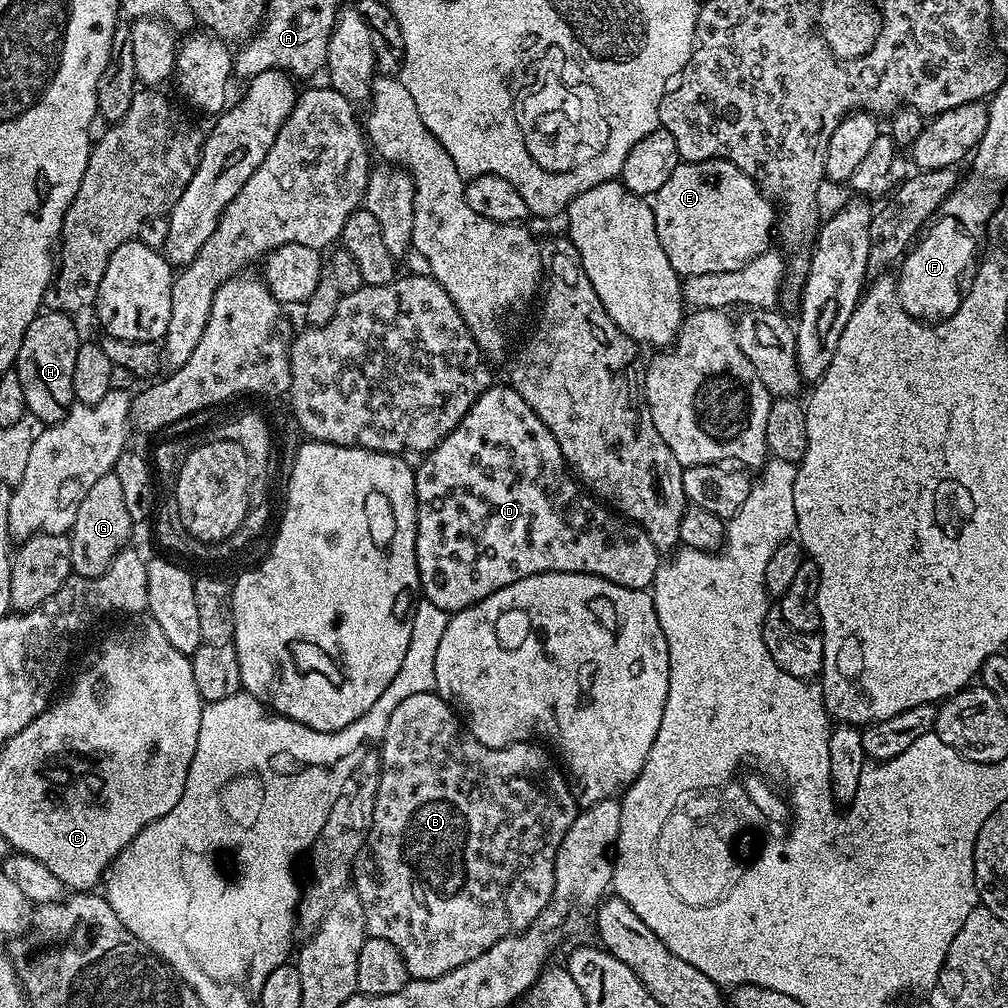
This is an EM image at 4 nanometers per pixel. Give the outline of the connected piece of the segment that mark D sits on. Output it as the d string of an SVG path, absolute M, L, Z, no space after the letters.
M511 386L485 388L474 402L474 406L470 406L470 410L464 415L460 425L421 460L424 461L420 465L417 463L414 468L416 474L416 561L420 575L419 591L423 599L434 602L434 606L455 614L480 600L485 600L490 594L522 578L543 572L585 572L588 576L600 576L603 580L609 580L618 586L641 590L651 589L652 580L662 563L661 553L656 551L654 542L650 542L644 530L631 520L621 518L615 511L605 507L599 499L591 495L590 497L583 496L580 493L581 485L574 479L558 442L554 442L554 434L550 434L542 418L538 418L538 414L534 414L534 410L526 406L526 402Z

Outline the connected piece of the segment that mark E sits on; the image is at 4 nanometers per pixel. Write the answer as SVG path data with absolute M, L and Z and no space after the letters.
M703 160L702 162L682 162L670 174L670 179L662 185L651 201L654 226L658 230L658 242L670 258L677 276L683 278L694 274L722 274L746 266L756 256L769 251L774 240L774 225L778 212L773 201L761 192L760 187L738 166L728 160Z

